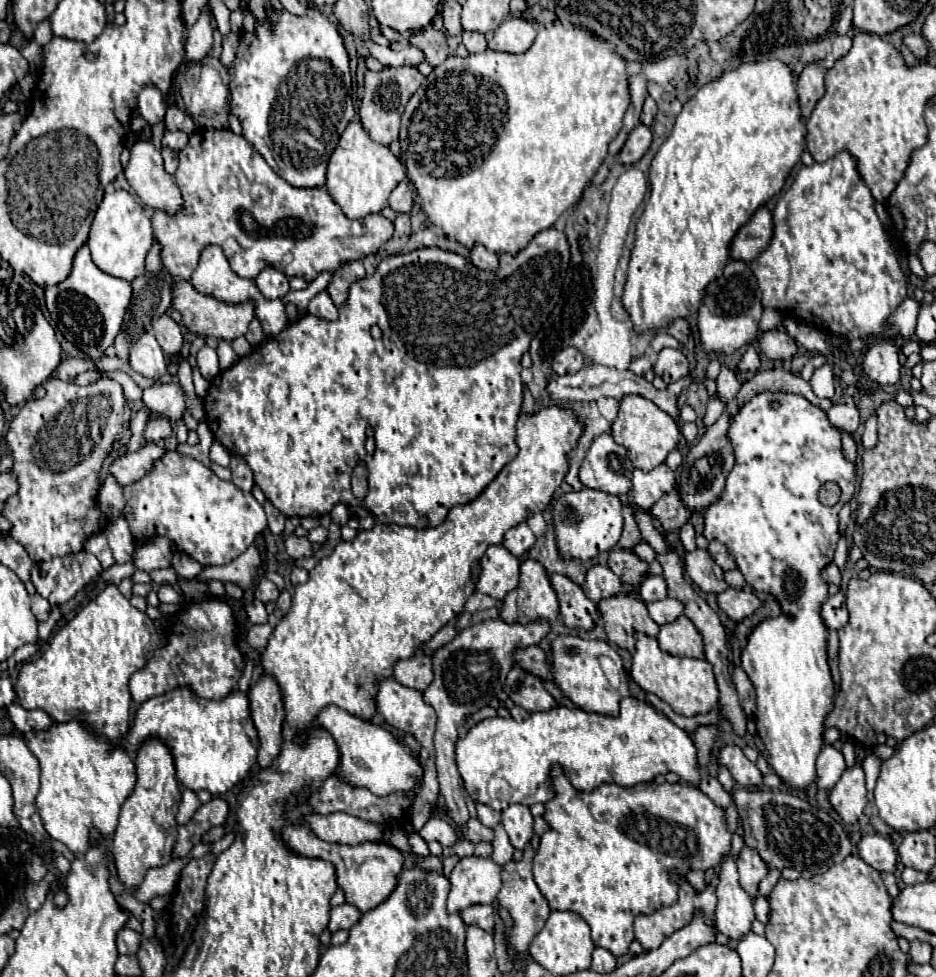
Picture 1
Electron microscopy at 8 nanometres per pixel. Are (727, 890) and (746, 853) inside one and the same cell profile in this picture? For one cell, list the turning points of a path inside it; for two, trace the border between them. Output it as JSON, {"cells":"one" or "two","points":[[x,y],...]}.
{"cells":"two","points":[[735,854],[734,859],[739,873],[739,884],[741,885],[741,888],[745,889],[745,892],[747,892],[747,894],[754,901]]}

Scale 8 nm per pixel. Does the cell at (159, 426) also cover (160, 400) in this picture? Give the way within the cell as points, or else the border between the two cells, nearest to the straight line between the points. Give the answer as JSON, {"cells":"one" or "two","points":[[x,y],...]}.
{"cells":"two","points":[[152,415],[156,414],[166,416],[168,417],[168,419],[170,419],[170,421],[174,423]]}

